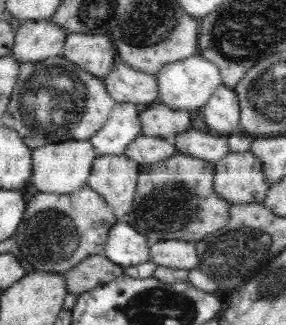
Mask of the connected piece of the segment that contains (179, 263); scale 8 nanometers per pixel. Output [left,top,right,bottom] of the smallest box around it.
[150,240,199,269]

